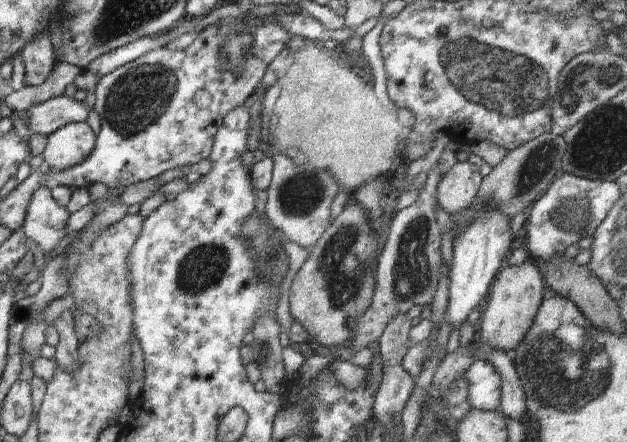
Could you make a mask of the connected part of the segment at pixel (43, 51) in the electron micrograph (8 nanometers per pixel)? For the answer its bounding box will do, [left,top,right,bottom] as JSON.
[20,28,57,86]

